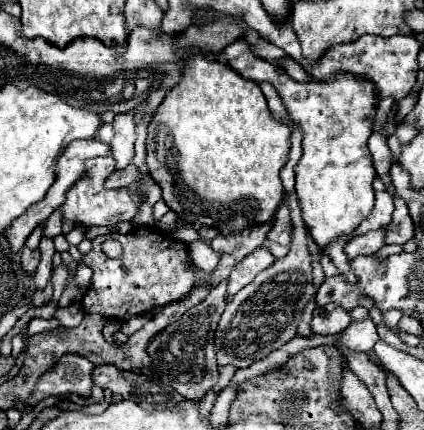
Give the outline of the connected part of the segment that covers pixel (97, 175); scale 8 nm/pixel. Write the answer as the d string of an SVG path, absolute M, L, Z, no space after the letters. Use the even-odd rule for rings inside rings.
M102 156L102 158L92 158L87 160L86 174L74 184L70 186L70 190L66 192L66 202L60 206L62 218L74 222L74 224L82 224L82 226L108 226L114 228L120 222L128 222L134 218L136 214L136 206L130 200L128 190L106 190L104 182L116 170L116 160L113 156Z

